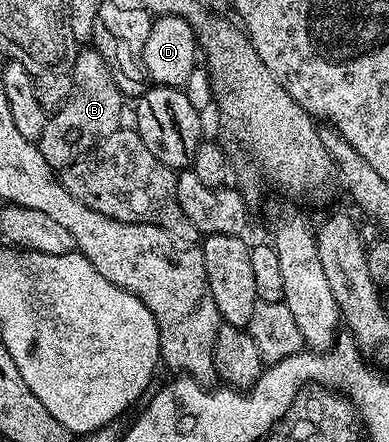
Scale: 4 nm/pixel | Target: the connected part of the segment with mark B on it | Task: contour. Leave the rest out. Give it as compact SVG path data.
M94 49L80 50L69 78L75 82L75 92L59 112L52 114L45 125L45 133L37 140L41 157L52 169L73 165L80 157L90 153L97 137L112 135L120 130L123 119L125 96L119 92L113 81L107 62Z

